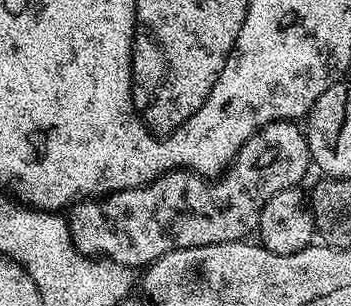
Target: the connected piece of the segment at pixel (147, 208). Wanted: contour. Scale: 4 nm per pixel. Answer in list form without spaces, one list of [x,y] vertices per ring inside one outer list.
[[[280,119],[254,133],[254,137],[250,137],[250,141],[246,141],[246,145],[242,145],[239,153],[232,158],[228,170],[215,181],[197,175],[195,171],[167,171],[153,183],[72,204],[66,215],[68,228],[74,245],[83,255],[103,257],[133,269],[143,269],[174,249],[247,240],[251,236],[248,234],[251,231],[253,234],[260,226],[260,214],[266,201],[270,201],[274,193],[282,193],[282,189],[300,187],[308,167],[310,156],[305,128],[299,122]]]

